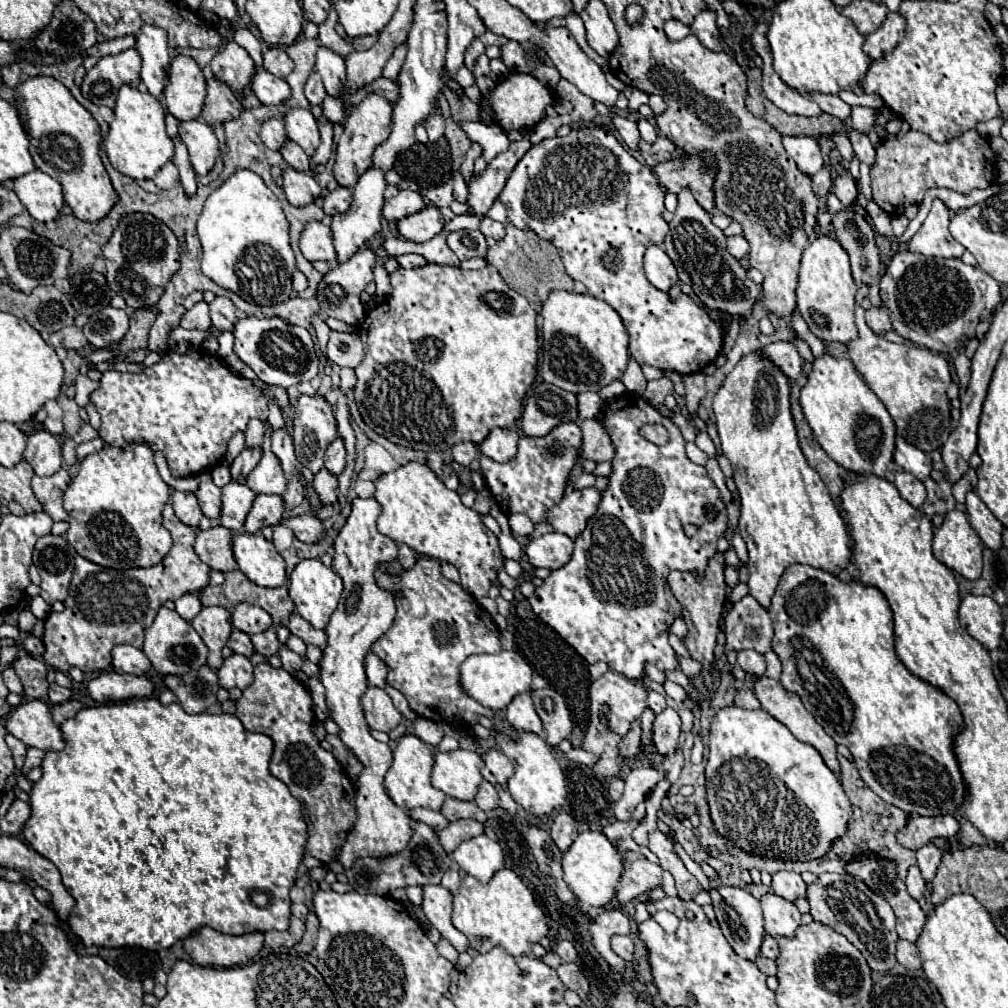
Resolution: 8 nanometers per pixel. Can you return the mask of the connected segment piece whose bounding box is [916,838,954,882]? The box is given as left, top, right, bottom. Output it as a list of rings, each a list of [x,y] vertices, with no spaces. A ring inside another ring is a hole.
[[[954,838],[948,840],[948,842],[950,842],[950,844],[948,844],[946,848],[938,848],[938,846],[934,846],[934,844],[926,844],[926,846],[922,846],[922,848],[916,852],[918,868],[922,870],[922,876],[924,876],[926,882],[930,882],[930,880],[934,878],[936,868],[938,868],[938,864],[940,864],[940,860],[942,860],[942,854],[948,852],[950,848],[954,848]]]

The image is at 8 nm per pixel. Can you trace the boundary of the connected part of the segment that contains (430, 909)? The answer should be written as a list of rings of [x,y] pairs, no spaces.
[[[428,884],[424,886],[424,900],[422,900],[422,910],[426,914],[426,918],[430,920],[432,926],[438,928],[438,932],[452,942],[452,946],[458,952],[466,952],[468,948],[468,940],[462,932],[458,932],[452,922],[452,894],[444,888],[444,886],[434,886]]]

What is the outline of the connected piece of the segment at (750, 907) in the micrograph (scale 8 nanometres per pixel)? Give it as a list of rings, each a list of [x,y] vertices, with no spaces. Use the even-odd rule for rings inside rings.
[[[716,886],[710,890],[710,898],[712,898],[712,906],[716,912],[720,930],[724,934],[724,938],[728,940],[728,944],[732,946],[732,950],[746,960],[756,960],[758,948],[764,938],[764,922],[762,922],[760,902],[748,890],[738,888],[738,886]]]

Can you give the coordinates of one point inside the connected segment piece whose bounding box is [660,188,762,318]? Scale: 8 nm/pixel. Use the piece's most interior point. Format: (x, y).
(698, 248)

